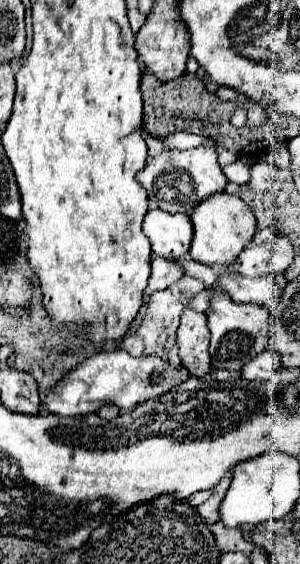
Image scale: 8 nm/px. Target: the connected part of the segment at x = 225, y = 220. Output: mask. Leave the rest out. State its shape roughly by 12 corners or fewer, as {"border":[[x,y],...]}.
{"border":[[226,192],[192,212],[190,258],[232,264],[256,232],[250,206]]}

